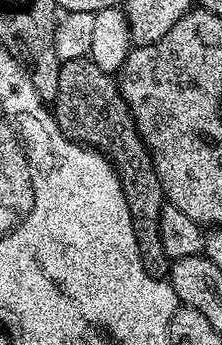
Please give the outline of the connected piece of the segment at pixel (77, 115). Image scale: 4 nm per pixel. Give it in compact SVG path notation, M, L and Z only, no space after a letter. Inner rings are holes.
M85 56L61 61L52 111L54 120L68 139L93 148L110 161L120 178L120 186L124 190L124 198L132 214L140 262L144 262L144 270L149 276L165 277L172 262L164 254L164 242L160 234L160 210L164 203L160 178L154 169L149 150L136 130L132 114L122 98L122 92L118 89L117 79L104 73L92 59Z

